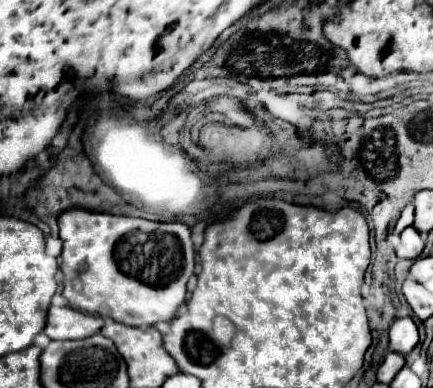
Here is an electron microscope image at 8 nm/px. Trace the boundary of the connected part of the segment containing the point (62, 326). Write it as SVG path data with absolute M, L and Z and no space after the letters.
M50 306L44 332L50 340L82 340L82 336L100 332L102 324L100 316L90 316L68 306Z

